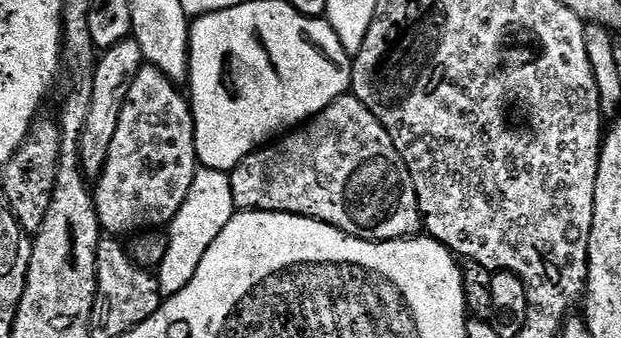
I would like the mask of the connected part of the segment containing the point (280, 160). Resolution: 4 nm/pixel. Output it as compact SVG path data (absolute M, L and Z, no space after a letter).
M344 95L333 103L329 103L329 107L325 107L325 111L321 111L310 121L305 121L286 135L280 136L274 143L268 143L262 149L256 149L237 168L230 170L229 174L236 210L261 213L296 213L298 217L311 217L315 221L323 221L326 225L337 227L349 237L360 237L366 241L398 241L405 237L416 236L421 229L418 199L414 191L413 179L402 164L403 160L389 135L389 131L385 131L385 127L381 127L377 115L373 115L373 111L369 111L369 107L365 107L365 103L361 103L361 99L357 99L354 95Z

